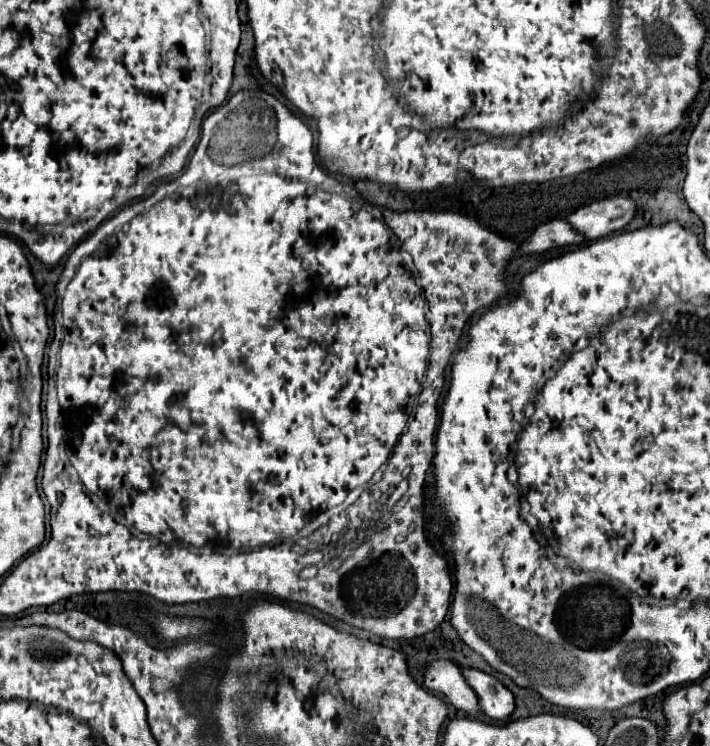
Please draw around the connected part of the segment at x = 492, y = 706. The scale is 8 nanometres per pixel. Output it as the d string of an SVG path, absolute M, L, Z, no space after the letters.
M461 667L461 673L463 673L463 677L467 677L467 685L471 685L471 689L475 689L481 711L487 717L507 719L511 715L511 711L515 709L513 695L495 677L487 675L483 671L477 671L477 669L469 669L469 667Z

